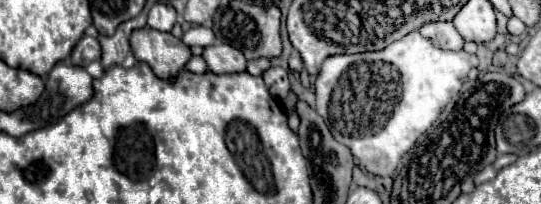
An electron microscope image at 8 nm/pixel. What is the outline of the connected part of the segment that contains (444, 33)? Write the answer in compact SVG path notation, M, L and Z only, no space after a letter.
M427 22L419 28L419 32L431 38L439 48L447 48L447 50L463 48L463 38L455 30L453 22Z

